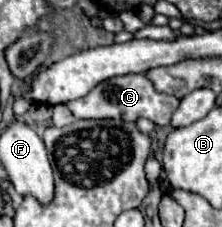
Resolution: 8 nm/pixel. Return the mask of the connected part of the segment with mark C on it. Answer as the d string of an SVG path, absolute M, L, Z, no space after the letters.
M122 75L112 77L102 83L98 83L86 97L68 101L66 107L76 119L124 119L124 121L136 121L140 117L146 117L154 121L156 125L168 125L172 119L172 113L178 107L178 99L172 95L158 93L152 83L144 75Z

